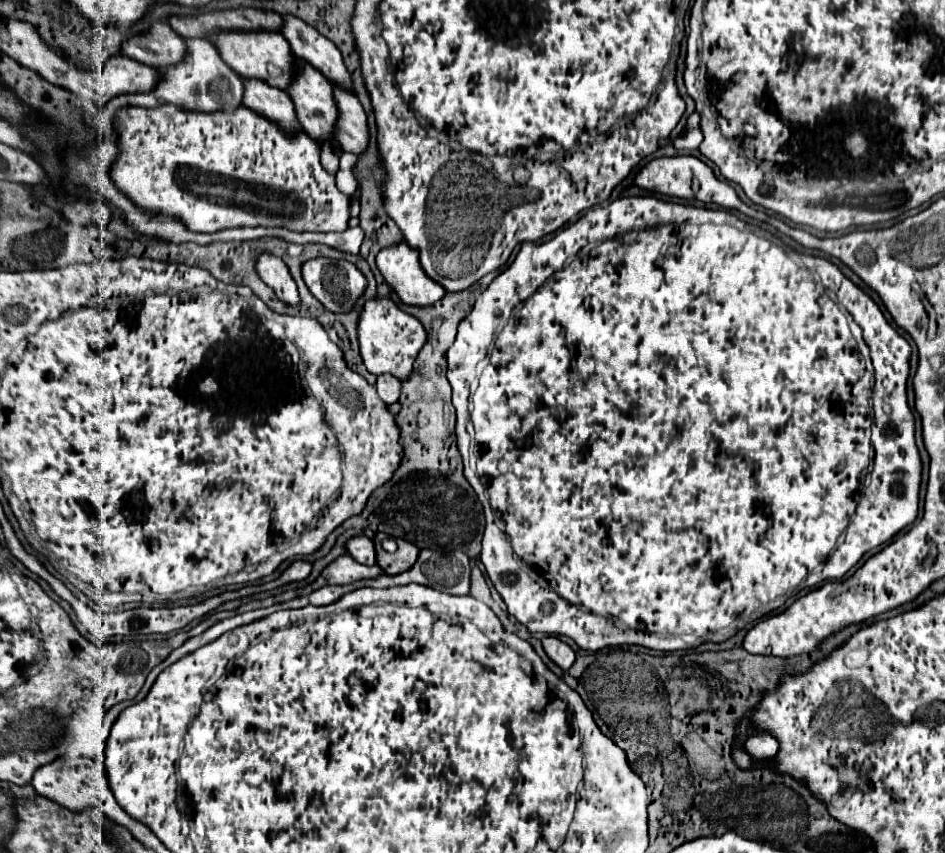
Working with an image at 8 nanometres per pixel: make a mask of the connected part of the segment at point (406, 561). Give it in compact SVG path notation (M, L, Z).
M383 535L375 537L375 549L377 549L377 565L387 573L387 575L399 575L403 571L409 571L409 567L413 567L413 561L417 561L419 549L411 543L407 543L405 539L397 539L399 549L395 553L387 553L381 547Z

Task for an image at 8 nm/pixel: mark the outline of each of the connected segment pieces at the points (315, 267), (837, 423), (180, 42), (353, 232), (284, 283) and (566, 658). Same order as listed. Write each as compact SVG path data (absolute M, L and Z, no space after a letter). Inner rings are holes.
M311 259L303 265L303 279L313 297L331 313L353 311L357 299L367 289L365 275L343 259Z
M648 195L648 196L635 196L635 197L623 197L623 199L617 199L617 201L613 201L613 203L611 203L611 205L607 205L607 207L593 207L593 209L589 209L589 211L585 211L585 213L583 213L583 217L579 217L579 219L577 219L577 221L575 221L575 223L573 223L573 225L569 225L569 227L565 227L565 229L561 229L561 231L557 231L557 233L555 233L555 235L553 235L553 237L551 237L551 239L549 239L549 241L543 241L543 243L523 243L523 245L521 245L521 249L519 249L519 253L517 253L517 257L515 257L515 261L513 261L513 263L511 263L511 265L509 265L509 267L507 267L507 271L503 271L503 273L501 273L501 275L499 275L499 277L495 277L495 279L493 279L493 283L491 283L491 285L489 285L489 287L487 287L487 289L485 289L485 291L483 291L483 293L481 293L481 295L479 295L479 297L477 297L477 301L475 301L475 305L473 305L473 311L471 311L471 313L469 313L469 315L467 315L467 317L465 317L465 319L463 319L463 321L461 321L461 323L459 323L459 333L457 333L457 339L455 339L455 343L453 343L453 345L451 345L451 349L449 349L449 351L447 351L447 361L449 361L449 371L447 371L447 379L449 379L449 383L451 383L451 387L453 387L453 407L455 407L455 410L456 410L456 425L455 425L455 434L456 434L456 437L457 437L457 447L458 447L458 450L459 450L459 452L460 452L460 454L461 454L461 457L462 457L462 460L463 460L463 464L464 464L464 470L463 470L463 473L464 473L464 476L465 476L465 478L466 478L466 479L467 479L467 481L468 481L468 482L469 482L469 484L470 484L470 485L471 485L471 486L472 486L472 488L473 488L473 489L474 489L474 491L475 491L475 493L477 493L477 495L479 495L479 499L481 499L481 503L483 503L483 507L485 507L485 519L487 519L487 527L485 527L485 533L483 533L483 551L481 551L481 561L483 561L483 565L485 565L485 569L487 569L487 575L489 575L489 579L491 579L491 583L493 583L493 585L495 585L495 589L497 589L497 591L499 591L499 595L501 595L501 597L503 597L503 601L505 601L505 605L507 605L507 609L509 609L509 613L511 613L511 615L513 615L513 617L515 617L515 619L517 619L517 621L519 621L519 623L521 623L521 625L525 625L525 627L527 627L527 629L529 629L529 631L531 631L531 633L543 633L543 635L565 635L565 637L571 637L571 639L573 639L573 641L575 641L575 643L577 643L577 645L579 645L579 647L581 647L581 649L585 649L585 651L599 651L599 649L603 649L603 647L611 647L611 645L641 645L641 647L647 647L647 649L657 649L657 651L677 651L677 649L687 649L687 647L689 647L689 645L687 645L687 643L685 643L685 641L683 641L683 639L679 639L679 637L677 637L677 635L689 635L689 633L695 633L695 635L697 635L697 637L705 637L705 635L709 635L709 633L715 633L715 631L719 631L719 629L725 629L725 627L729 627L729 625L731 625L731 623L733 623L733 615L735 615L735 623L737 623L737 619L741 619L741 627L743 627L743 625L747 625L747 619L749 619L749 617L751 617L751 615L753 615L753 613L755 613L755 611L757 611L757 609L759 609L759 607L763 607L763 605L767 605L767 603L771 603L771 601L775 601L775 599L779 599L779 597L783 597L783 595L785 595L785 593L787 593L787 591L791 591L791 589L795 589L795 587L797 587L797 585L799 585L799 583L801 583L801 581L803 581L803 579L807 579L807 575L809 575L809 587L813 587L813 585L817 585L817 583L821 583L821 581L827 581L827 579L841 579L841 577L843 577L843 575L845 575L845 573L847 573L847 571L849 571L849 569L851 569L851 567L853 567L853 565L857 565L857 561L859 561L859 559L861 559L861 557L863 557L863 555L865 555L865 553L867 553L867 551L871 551L871 549L875 549L875 547L879 547L879 545L881 545L881 543L885 543L885 541L889 541L889 539L891 539L891 537L893 537L893 535L895 535L895 533L897 533L897 531L901 531L901 529L903 529L903 527L905 527L905 525L909 525L909 523L911 523L911 521L913 521L913 519L915 519L915 517L917 517L917 505L919 505L919 485L921 485L921 457L919 457L919 451L917 451L917 447L915 447L915 427L913 427L913 425L915 425L915 421L913 421L913 413L911 413L911 409L909 409L909 405L907 405L907 393L905 393L905 389L907 389L907 377L909 377L909 355L911 355L911 347L909 347L909 343L907 343L907 341L905 341L905 339L903 339L903 337L901 337L901 335L899 335L899 333L897 333L897 331L895 331L895 329L893 329L893 327L891 327L891 325L889 325L889 323L887 323L887 319L885 319L885 315L883 315L883 313L881 313L881 309L879 309L879 305L877 305L877 303L875 303L875 301L873 301L873 299L871 299L871 297L869 297L869 295L867 295L867 293L865 293L865 291L863 291L863 289L859 289L859 287L857 287L857 285L855 285L855 283L851 283L851 281L849 281L849 279L847 279L847 277L845 277L845 275L843 275L843 273L841 273L841 269L839 269L839 267L837 267L837 265L833 265L833 263L829 263L829 261L827 261L827 259L826 259L826 258L823 258L823 257L818 257L818 256L813 256L813 255L807 255L807 254L803 254L803 253L799 253L799 252L796 252L796 250L794 250L794 249L792 249L792 248L790 248L790 247L789 247L789 246L787 246L787 245L785 245L785 243L781 243L781 241L779 241L779 239L778 239L778 238L777 238L777 237L776 237L776 236L773 236L773 235L771 235L771 233L767 233L767 231L763 231L763 229L761 229L761 228L760 228L760 227L758 227L758 226L753 226L753 225L752 225L752 224L749 224L749 223L745 223L745 222L744 222L744 221L742 221L742 220L740 220L740 219L737 219L737 217L736 217L736 216L735 216L735 215L734 215L734 214L732 214L732 213L731 213L731 212L729 212L729 211L727 211L727 210L725 210L725 209L722 209L722 208L718 208L718 209L701 209L701 207L691 207L691 205L685 205L685 204L679 204L679 203L665 203L665 201L663 201L663 200L660 200L660 199L655 199L655 197L654 197L654 196L653 196L653 195ZM713 219L731 219L731 223L711 223L711 221L713 221ZM511 279L545 279L545 283L541 283L541 287L537 287L537 291L533 291L533 295L529 295L529 299L527 299L527 289L525 289L525 287L511 287ZM501 323L503 323L503 327L501 327L501 333L499 333L499 335L497 335L497 341L495 341L495 351L493 351L493 353L491 353L491 363L489 363L489 367L485 367L485 371L483 371L483 375L481 375L481 381L479 381L479 387L477 387L477 391L475 391L475 395L473 395L473 413L471 413L471 421L473 421L473 426L474 426L474 430L475 430L475 436L474 436L474 439L475 439L475 443L477 443L477 447L479 447L479 455L477 455L477 474L476 474L476 472L475 472L475 470L473 470L473 469L471 469L471 468L470 468L470 467L469 467L469 457L470 457L470 452L469 452L469 446L470 446L470 436L469 436L469 434L468 434L468 432L467 432L467 431L466 431L466 427L467 427L467 421L469 421L469 411L467 411L467 397L469 397L469 387L471 387L471 383L473 383L473 379L475 379L475 377L476 377L476 376L475 376L475 367L477 367L477 363L479 363L479 361L481 361L481 359L485 359L485 353L487 353L487 347L489 347L489 343L491 343L491 339L493 339L493 335L495 335L495 333L497 333L497 329L499 329L499 325L501 325ZM871 447L873 447L873 451L875 451L875 455L873 455L873 469L871 469L871 483L869 483L869 487L867 487L867 489L865 489L865 491L863 491L863 495L861 495L861 499L859 499L859 481L861 481L861 479L865 479L865 477L867 477L867 467L869 467L869 463L871 463ZM843 529L845 529L845 541L843 541L843 543L839 543L839 545L837 545L837 539L839 539L839 535L841 535L841 533L843 533ZM503 549L509 549L509 555L501 555L501 553L503 553Z
M155 21L151 29L123 43L123 55L151 67L169 67L181 63L187 55L187 45L181 35L177 35L167 23Z
M353 227L353 229L347 229L343 233L315 233L315 243L325 243L337 251L343 251L343 253L351 253L351 255L357 255L359 253L359 247L363 243L363 231L361 227Z
M263 253L257 263L255 269L259 273L259 277L275 289L275 295L285 301L285 303L299 303L299 293L297 293L297 285L289 273L289 267L275 255L271 253Z
M545 637L543 639L543 649L549 655L549 659L553 663L557 663L563 671L567 671L571 667L571 663L575 661L575 651L557 637Z

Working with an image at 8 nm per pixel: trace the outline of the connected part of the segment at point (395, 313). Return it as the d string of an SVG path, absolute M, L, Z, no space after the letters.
M373 299L365 303L365 309L359 317L357 331L359 331L361 357L369 373L373 375L391 373L399 381L409 379L413 371L413 361L427 339L425 329L415 317L403 313L391 299Z

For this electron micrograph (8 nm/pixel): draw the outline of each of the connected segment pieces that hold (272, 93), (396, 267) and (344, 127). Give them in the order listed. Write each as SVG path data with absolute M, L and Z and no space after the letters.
M243 79L243 83L243 105L247 105L251 111L257 111L259 115L265 115L267 119L273 119L273 123L281 123L289 135L293 135L293 131L303 131L301 123L297 123L297 115L293 115L293 101L285 91L269 87L259 79Z
M407 243L393 245L393 247L385 247L377 255L377 269L381 271L381 275L385 277L385 281L389 283L389 287L399 295L399 299L405 305L429 307L429 305L437 303L437 301L441 301L445 297L445 289L441 289L433 279L429 279L425 275L425 271L419 265L419 253L415 249L411 249Z
M335 89L335 101L339 105L339 133L337 139L343 147L343 151L349 151L353 155L363 155L369 145L369 125L367 115L359 103L359 99L349 91Z

